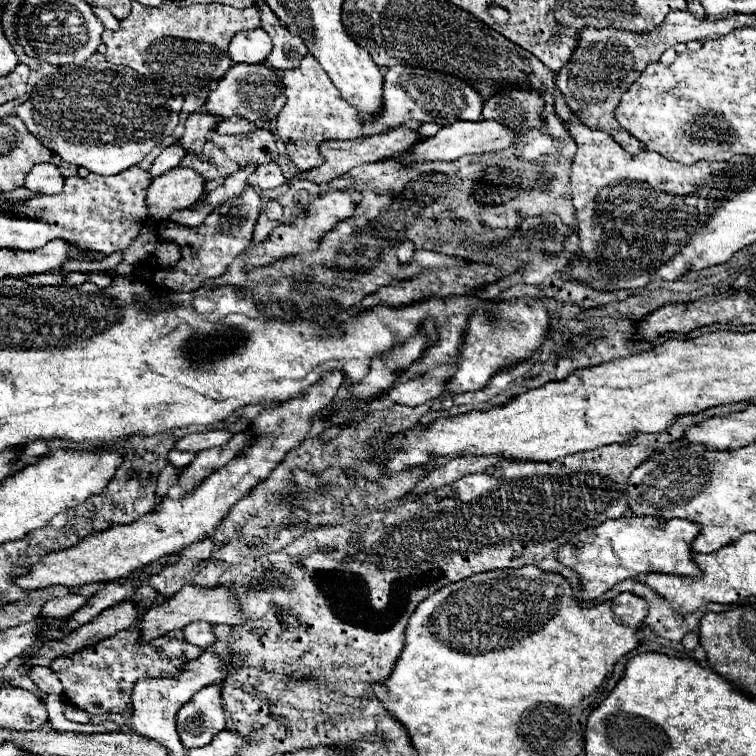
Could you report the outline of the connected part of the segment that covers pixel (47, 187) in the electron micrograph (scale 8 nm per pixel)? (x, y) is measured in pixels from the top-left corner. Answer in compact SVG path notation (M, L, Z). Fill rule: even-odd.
M38 164L26 174L24 188L36 190L38 194L60 194L64 178L54 164Z

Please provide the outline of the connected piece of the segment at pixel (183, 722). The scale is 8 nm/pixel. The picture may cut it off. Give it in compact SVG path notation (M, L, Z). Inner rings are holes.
M210 684L196 692L192 700L180 708L176 726L184 748L204 746L216 732L224 730L226 720L220 702L220 686Z

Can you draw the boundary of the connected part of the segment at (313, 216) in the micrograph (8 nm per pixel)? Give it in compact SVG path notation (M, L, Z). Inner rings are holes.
M328 192L328 194L320 194L314 202L308 204L308 216L302 218L302 220L292 220L290 224L282 224L278 226L270 238L248 250L248 260L246 260L246 268L256 268L256 266L264 266L272 260L278 260L278 258L286 258L286 256L296 256L296 254L302 254L302 252L310 252L310 250L316 250L318 248L318 240L330 232L334 228L334 224L338 220L344 220L348 216L352 216L354 212L354 206L360 202L360 194L358 192Z

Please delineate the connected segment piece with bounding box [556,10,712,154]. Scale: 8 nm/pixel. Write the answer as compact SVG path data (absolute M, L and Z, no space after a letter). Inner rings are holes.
M678 10L666 16L666 20L652 32L644 36L620 32L616 28L602 28L602 30L582 30L580 44L576 54L572 56L570 64L564 66L556 76L556 86L564 96L570 112L584 120L590 130L600 130L610 134L626 152L638 154L644 150L642 142L636 140L630 132L620 128L614 118L614 112L620 104L622 94L634 84L634 80L642 74L648 64L660 60L662 52L674 48L676 44L686 44L690 40L706 40L712 34L712 24L708 20L696 20L688 10Z

